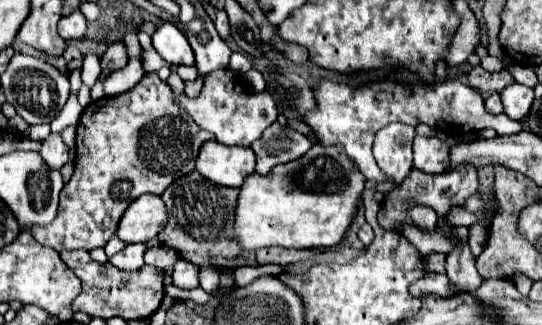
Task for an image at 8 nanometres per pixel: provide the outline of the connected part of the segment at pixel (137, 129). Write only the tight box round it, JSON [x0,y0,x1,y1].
[32,72,214,252]

